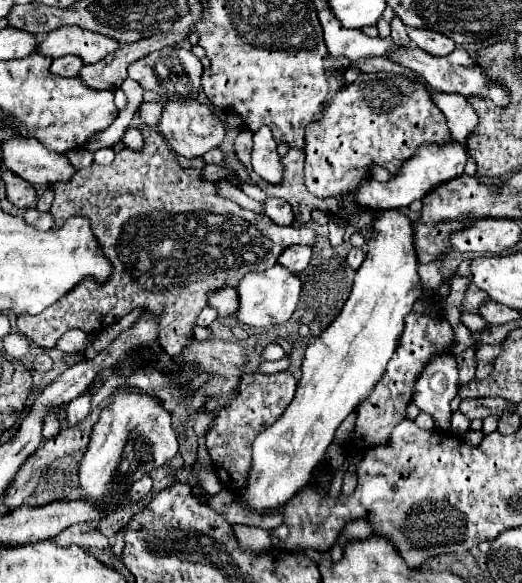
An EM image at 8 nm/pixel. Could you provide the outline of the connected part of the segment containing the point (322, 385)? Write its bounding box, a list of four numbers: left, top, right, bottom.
[236,208,422,514]

